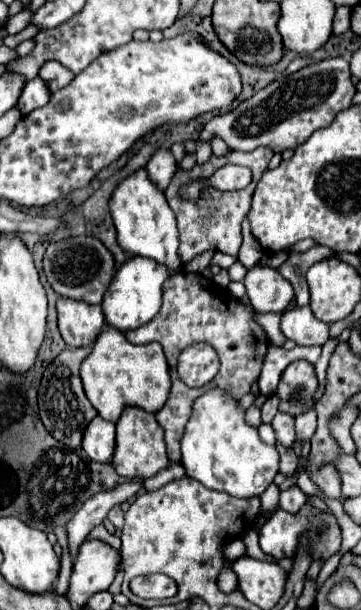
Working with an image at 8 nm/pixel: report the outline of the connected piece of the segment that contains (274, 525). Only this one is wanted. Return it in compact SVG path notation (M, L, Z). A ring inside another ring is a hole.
M305 502L305 506L297 514L279 510L259 530L261 550L265 554L273 556L275 560L281 560L281 558L293 560L295 548L299 548L301 538L307 538L307 544L311 544L311 560L323 560L323 562L327 562L331 556L335 556L341 550L341 542L343 542L343 534L341 534L341 526L339 526L337 518L327 510L319 510L319 508L311 506L309 502Z

